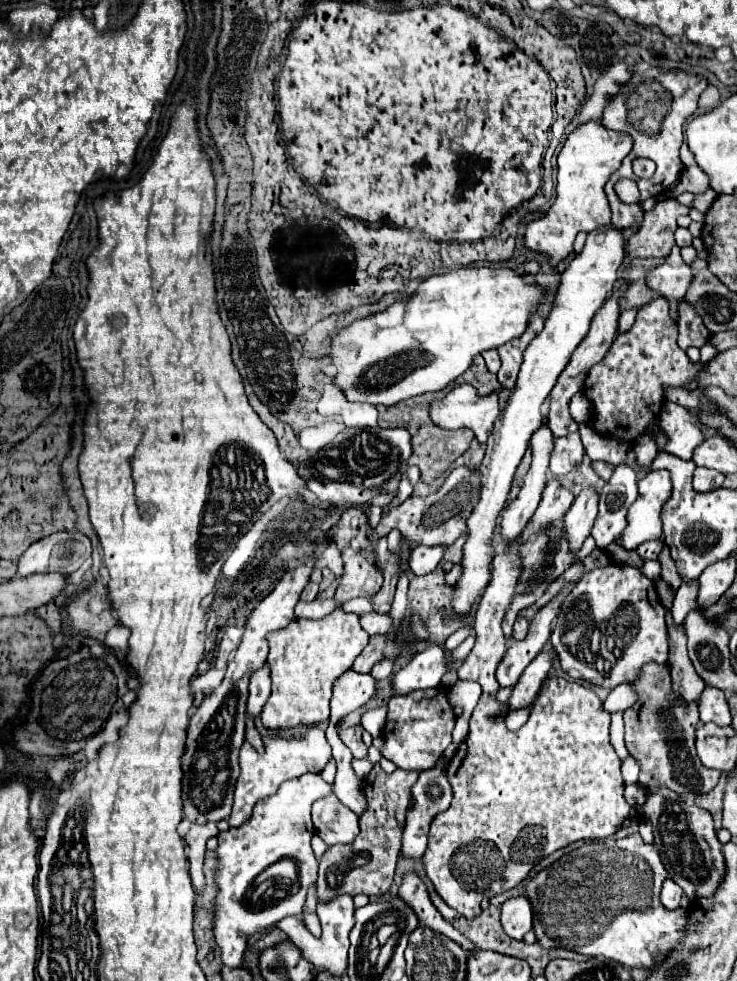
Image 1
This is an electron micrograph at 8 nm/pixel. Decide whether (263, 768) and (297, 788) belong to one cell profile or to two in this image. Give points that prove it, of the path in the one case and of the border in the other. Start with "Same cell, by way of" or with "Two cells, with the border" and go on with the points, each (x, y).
Two cells, with the border (230, 828), (243, 827), (248, 822), (248, 819), (251, 819), (256, 803), (259, 803), (266, 797), (275, 795), (282, 783), (305, 774), (320, 774)

